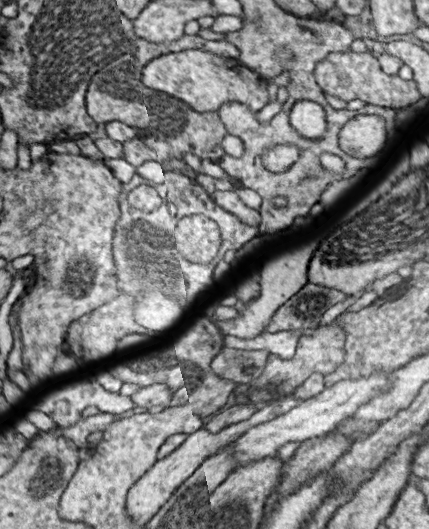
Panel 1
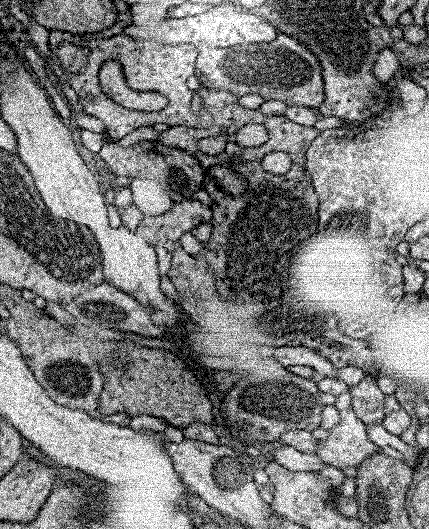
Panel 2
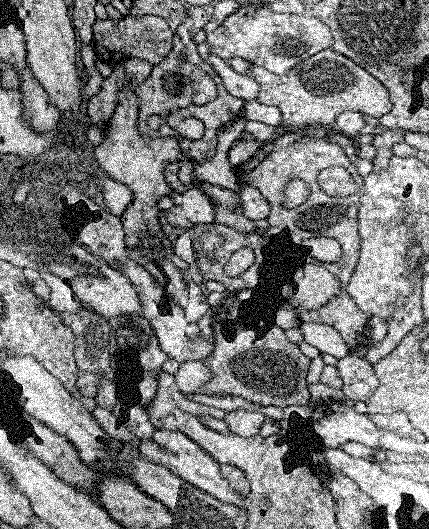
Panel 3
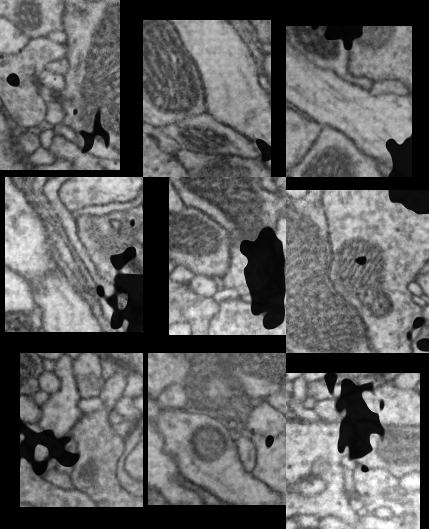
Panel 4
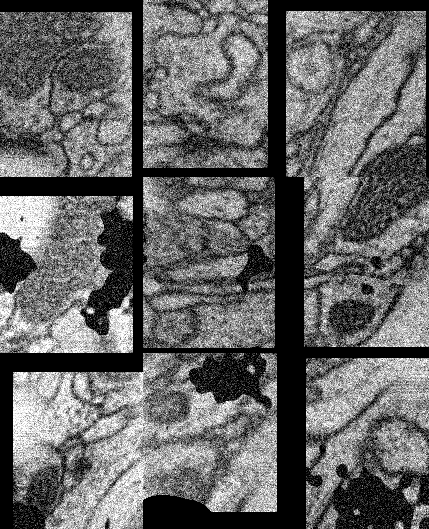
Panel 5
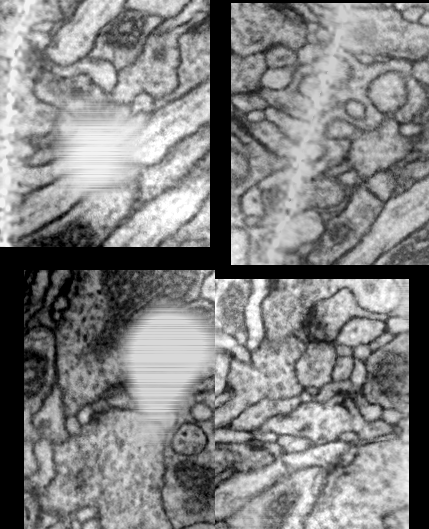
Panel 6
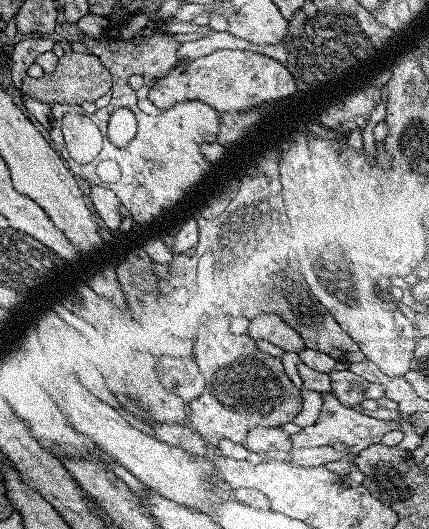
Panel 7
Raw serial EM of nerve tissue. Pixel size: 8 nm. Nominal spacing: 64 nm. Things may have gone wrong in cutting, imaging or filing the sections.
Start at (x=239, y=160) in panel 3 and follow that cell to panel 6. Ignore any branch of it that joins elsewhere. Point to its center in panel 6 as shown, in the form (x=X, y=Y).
(x=264, y=133)

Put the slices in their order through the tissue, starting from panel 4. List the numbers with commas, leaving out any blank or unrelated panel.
4, 2, 5, 7, 1, 6, 3

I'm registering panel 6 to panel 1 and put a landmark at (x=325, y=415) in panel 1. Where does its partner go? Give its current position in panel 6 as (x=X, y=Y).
(x=157, y=140)

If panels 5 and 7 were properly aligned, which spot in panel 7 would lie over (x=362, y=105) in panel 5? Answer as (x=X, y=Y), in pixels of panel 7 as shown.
(x=48, y=179)

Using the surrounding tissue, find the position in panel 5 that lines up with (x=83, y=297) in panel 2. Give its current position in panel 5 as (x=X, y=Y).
(x=364, y=254)

